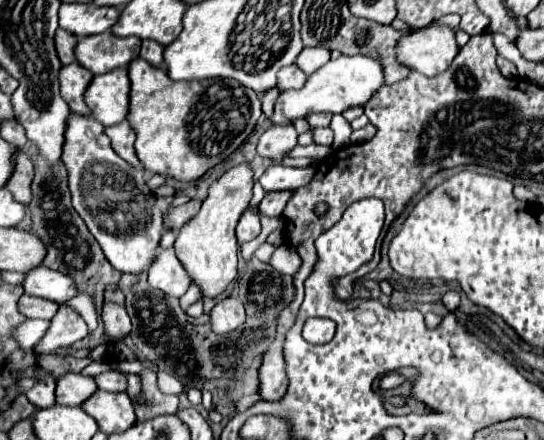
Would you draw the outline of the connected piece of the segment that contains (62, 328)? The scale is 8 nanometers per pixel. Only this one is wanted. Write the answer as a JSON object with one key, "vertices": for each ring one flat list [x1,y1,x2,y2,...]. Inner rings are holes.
{"vertices":[[60,307,50,323,50,329,40,339,40,343,34,347,34,353,38,357,52,353,54,349,68,347,68,345,84,339,86,335,88,335,88,325,84,323,84,319,74,309]]}

